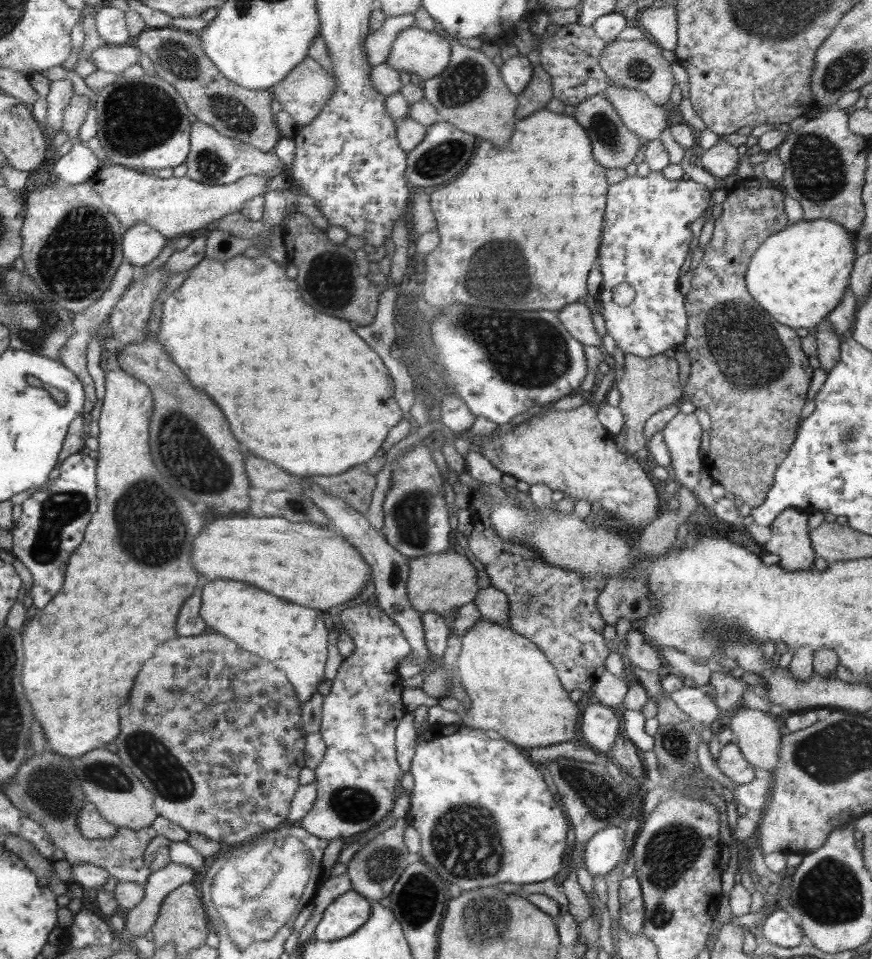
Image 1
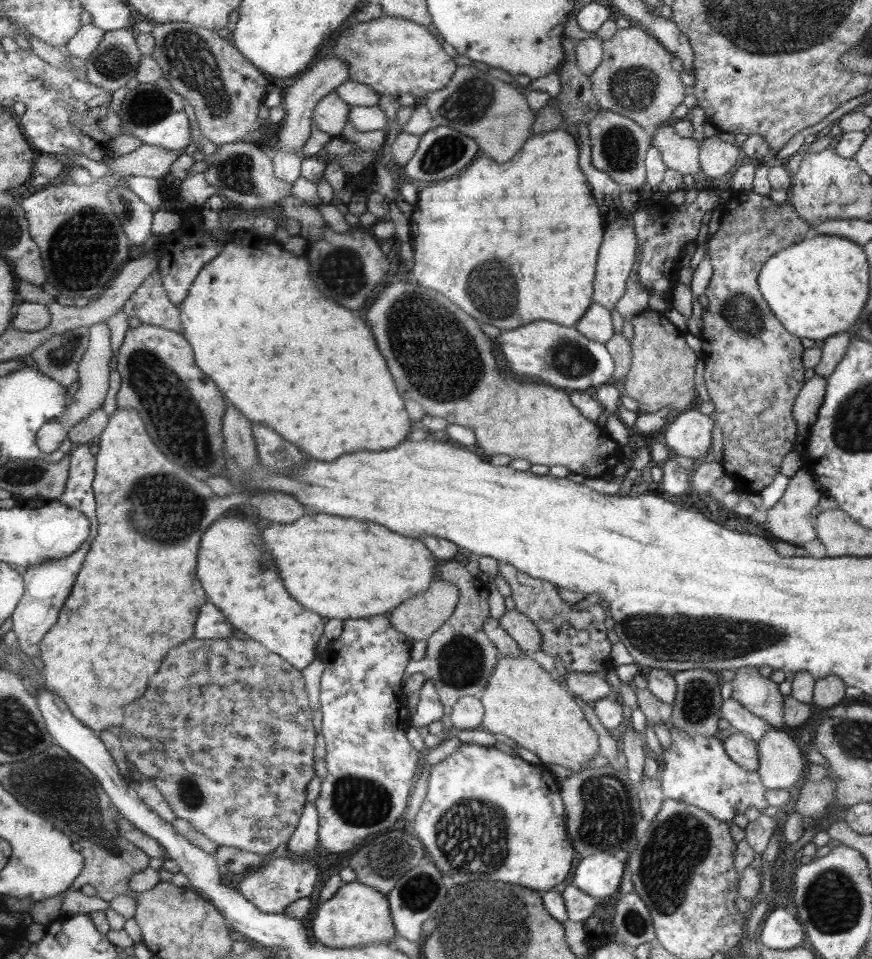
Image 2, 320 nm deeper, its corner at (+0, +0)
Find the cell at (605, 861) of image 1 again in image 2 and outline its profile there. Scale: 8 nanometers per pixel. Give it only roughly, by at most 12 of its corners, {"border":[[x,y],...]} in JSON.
{"border":[[583,857],[572,885],[600,900],[618,890],[626,862]]}

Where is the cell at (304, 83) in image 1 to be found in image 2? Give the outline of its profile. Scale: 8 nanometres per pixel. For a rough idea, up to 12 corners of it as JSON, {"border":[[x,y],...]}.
{"border":[[336,92],[314,107],[313,120],[326,138],[340,135],[351,106]]}

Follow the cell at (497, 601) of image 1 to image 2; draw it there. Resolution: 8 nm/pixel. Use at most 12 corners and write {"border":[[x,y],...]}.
{"border":[[516,609],[500,624],[523,652],[542,647],[536,625]]}

